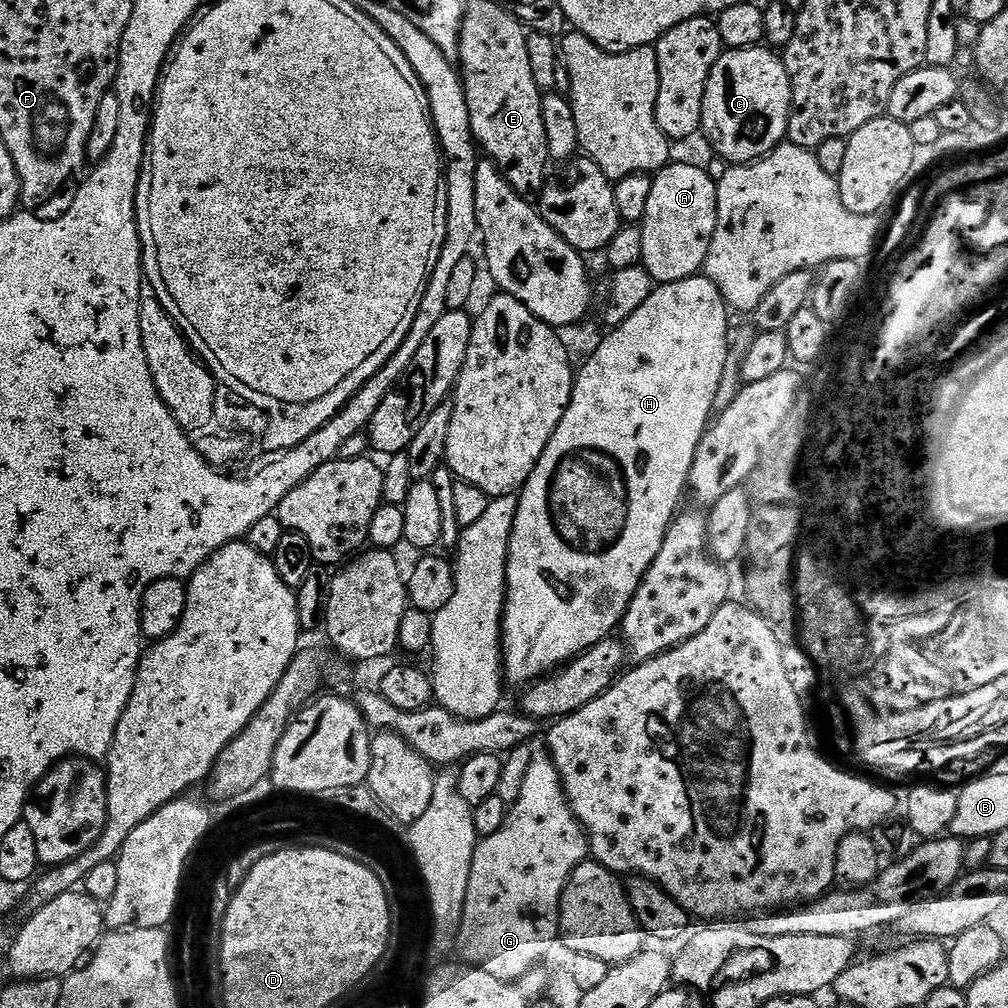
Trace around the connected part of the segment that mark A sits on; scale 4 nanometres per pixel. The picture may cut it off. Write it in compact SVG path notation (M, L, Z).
M669 162L652 176L646 214L639 225L642 265L657 285L685 280L703 269L718 218L714 176L696 164L676 163Z

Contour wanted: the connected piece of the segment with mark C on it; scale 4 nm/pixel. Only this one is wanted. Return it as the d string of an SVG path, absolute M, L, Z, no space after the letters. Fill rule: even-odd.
M771 47L721 52L702 98L700 126L712 148L729 165L753 164L785 143L792 113L792 87L783 59ZM776 55L776 56L775 56Z

